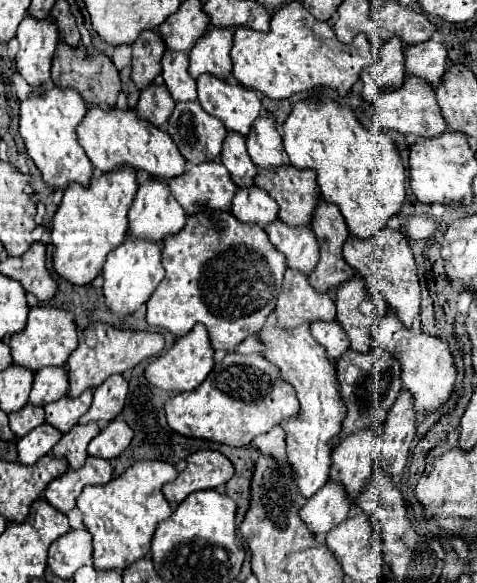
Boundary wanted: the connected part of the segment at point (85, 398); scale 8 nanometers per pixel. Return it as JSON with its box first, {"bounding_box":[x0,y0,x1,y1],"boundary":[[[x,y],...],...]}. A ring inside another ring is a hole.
{"bounding_box":[44,389,92,435],"boundary":[[[88,389],[86,393],[82,393],[76,399],[62,397],[60,401],[54,401],[54,403],[44,407],[46,423],[52,425],[54,429],[58,429],[64,435],[90,409],[90,403],[92,403],[92,389]]]}

